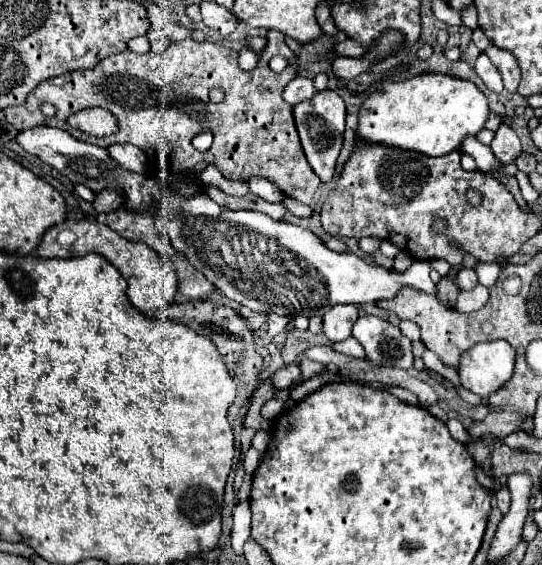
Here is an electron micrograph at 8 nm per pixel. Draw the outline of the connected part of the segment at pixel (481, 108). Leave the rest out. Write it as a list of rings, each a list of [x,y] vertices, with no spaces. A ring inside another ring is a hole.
[[[425,73],[407,81],[385,83],[379,91],[371,93],[359,109],[357,139],[369,145],[389,145],[441,157],[457,149],[467,135],[477,135],[485,127],[487,115],[487,97],[471,81]]]

